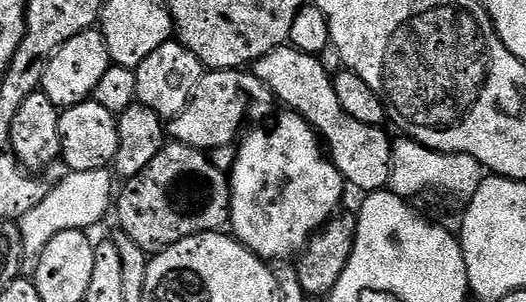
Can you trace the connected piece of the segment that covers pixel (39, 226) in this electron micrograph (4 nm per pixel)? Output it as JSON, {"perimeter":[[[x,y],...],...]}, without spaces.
{"perimeter":[[[111,170],[67,172],[62,181],[52,185],[46,197],[39,206],[28,211],[19,218],[18,226],[22,239],[22,261],[20,275],[33,278],[36,268],[39,267],[40,255],[44,247],[52,241],[61,231],[92,229],[111,210],[114,201],[114,175]]]}

